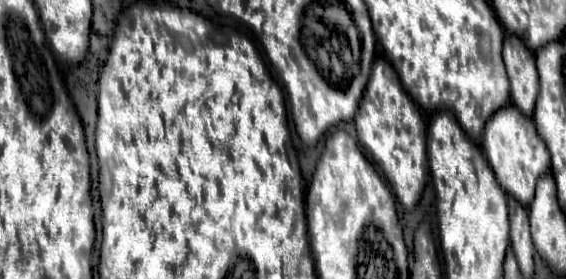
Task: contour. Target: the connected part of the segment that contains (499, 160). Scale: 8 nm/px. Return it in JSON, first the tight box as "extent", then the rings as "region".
{"extent":[482,105,550,205],"region":[[[506,105],[492,113],[486,121],[484,127],[484,139],[482,139],[482,149],[486,153],[486,159],[500,181],[500,185],[522,205],[530,205],[534,199],[534,189],[536,181],[540,175],[544,175],[550,169],[550,151],[546,149],[546,143],[538,135],[534,121],[522,117],[516,107]]]}

